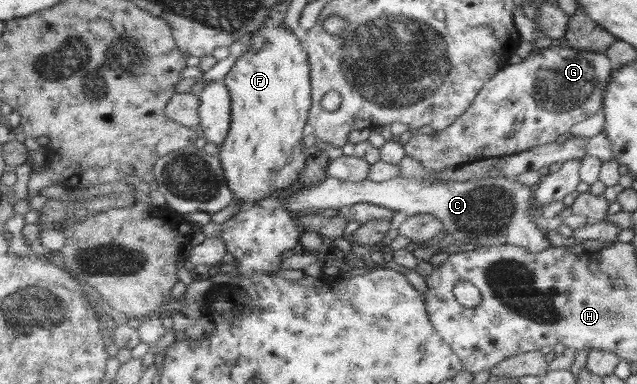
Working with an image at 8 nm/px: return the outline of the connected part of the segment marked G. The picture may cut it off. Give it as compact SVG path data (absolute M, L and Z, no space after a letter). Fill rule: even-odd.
M548 46L539 52L531 52L524 60L516 64L508 64L501 68L495 76L484 85L477 94L469 111L459 120L443 131L434 131L431 134L413 132L412 137L404 145L407 155L419 161L427 171L435 172L462 164L474 163L487 158L503 158L506 155L519 154L546 143L553 143L569 129L595 115L599 109L605 107L605 90L611 80L613 70L617 64L610 61L603 53L593 51L577 51L571 47Z

